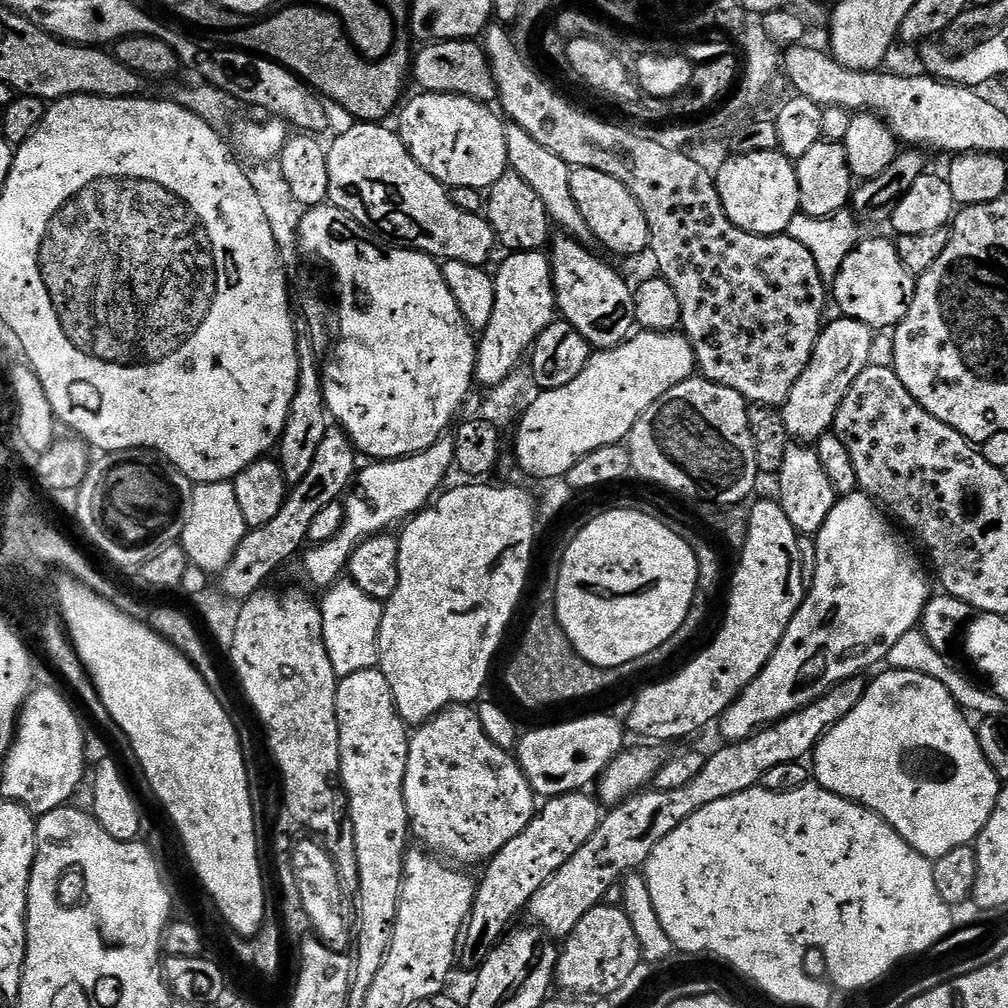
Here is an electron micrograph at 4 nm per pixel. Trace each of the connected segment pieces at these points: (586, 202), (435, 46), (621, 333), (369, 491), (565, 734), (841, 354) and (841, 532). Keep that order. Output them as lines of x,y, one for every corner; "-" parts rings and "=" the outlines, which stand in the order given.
574,168
570,178
570,190
574,194
574,202
578,202
578,210
582,210
582,218
586,218
586,226
590,226
595,243
617,252
620,256
636,256
639,252
647,253
650,248
648,239
648,223
646,214
642,214
642,206
630,194
618,178
610,174
602,174
602,170
593,168
=
475,39
442,40
425,44
416,61
411,61
410,76
420,92
437,92
451,96
469,96
472,100
492,102
497,99
492,65
483,47
=
567,234
559,238
561,240
553,239
550,244
552,285
556,291
559,315
574,326
574,330
578,330
578,334
582,334
593,349
617,348
633,335
637,327
633,285
628,285
606,261
599,260
591,252
591,247
=
445,434
425,452
407,456
404,460
382,460
365,464
368,465
365,468
363,465
357,471
354,487
343,501
344,524
338,534
326,542
309,547
303,553
304,576
319,590
327,590
341,579
352,552
360,543
403,525
432,503
437,493
445,487
448,473
454,467
454,439
=
584,716
549,728
536,728
519,737
514,753
537,797
564,796
595,785
610,762
626,747
626,728
612,716
=
829,319
821,327
806,370
802,370
798,382
794,382
786,402
782,405
784,425
789,437
808,446
815,445
827,432
833,431
838,406
842,406
846,394
850,394
858,374
870,367
870,348
875,340
874,330
857,320
835,319
=
857,490
837,499
825,524
814,536
817,548
814,584
806,591
794,618
790,618
790,626
782,642
778,642
770,662
766,662
758,678
744,688
740,697
720,717
718,727
721,741
740,744
749,740
753,732
767,728
777,720
784,720
790,714
810,706
810,702
821,700
832,685
867,673
867,668
874,667
879,660
887,661
895,644
921,623
924,607
930,599
929,573
922,560
920,565
911,546
896,533
895,527
897,525
889,519
885,509
862,491

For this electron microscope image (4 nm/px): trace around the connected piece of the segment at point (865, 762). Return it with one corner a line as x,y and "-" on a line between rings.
900,669
885,671
873,684
871,681
865,687
862,702
858,702
858,706
854,706
854,710
850,710
850,714
846,714
846,718
842,718
842,722
838,722
838,726
830,729
818,742
815,752
810,757
811,763
814,765
814,780
820,787
830,790
850,802
861,804
862,807
868,808
874,814
881,816
911,848
918,850
918,854
934,861
942,854
950,854
950,850
958,850
958,846
969,846
975,841
986,826
986,822
998,802
1002,781
994,774
990,762
986,762
986,758
982,754
982,746
976,737
974,724
967,720
969,717
966,712
956,704
950,691
946,690
942,682
922,673
912,673

